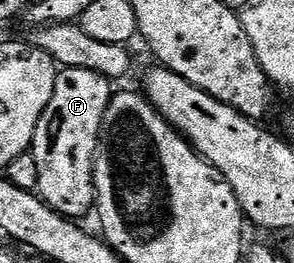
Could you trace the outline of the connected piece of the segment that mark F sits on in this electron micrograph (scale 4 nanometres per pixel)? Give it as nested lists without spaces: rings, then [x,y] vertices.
[[[89,69],[60,70],[56,77],[52,100],[41,113],[37,121],[35,135],[32,137],[29,154],[37,161],[37,177],[39,178],[38,196],[57,213],[68,219],[82,220],[82,215],[92,214],[96,206],[95,198],[95,156],[99,154],[99,141],[103,133],[103,118],[113,94],[112,80],[99,76]]]

